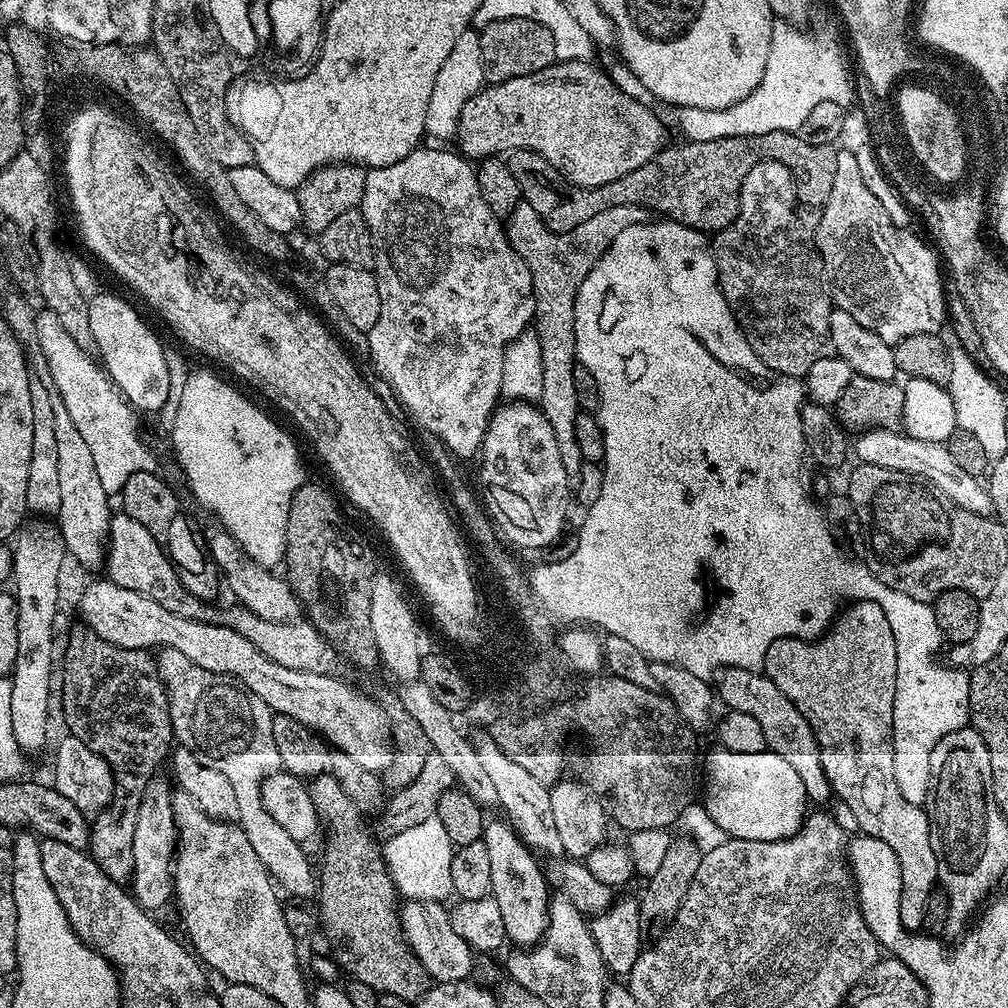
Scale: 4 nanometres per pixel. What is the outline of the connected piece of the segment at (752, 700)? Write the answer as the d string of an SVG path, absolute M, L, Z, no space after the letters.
M725 668L715 677L714 692L719 703L721 700L725 704L725 709L750 714L750 718L754 718L758 726L762 726L762 735L768 743L767 751L782 754L782 758L786 758L786 762L794 766L794 771L798 773L798 778L802 778L808 799L813 805L824 806L828 799L833 799L832 784L822 766L812 727L806 722L802 710L798 710L798 706L794 706L794 702L790 702L790 698L786 698L786 694L782 694L782 690L778 690L778 686L774 686L774 682L770 682L770 678L763 671Z

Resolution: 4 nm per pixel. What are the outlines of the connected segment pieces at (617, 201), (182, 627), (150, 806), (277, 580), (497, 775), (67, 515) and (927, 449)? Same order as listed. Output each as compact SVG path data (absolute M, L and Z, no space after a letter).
M771 132L770 134L758 134L757 136L739 136L738 138L718 138L710 142L698 142L688 140L671 146L661 148L660 153L650 162L638 166L638 170L630 170L630 174L622 174L622 178L614 178L614 182L606 182L606 186L587 188L571 184L563 174L546 158L542 158L536 152L525 148L517 148L515 152L507 153L506 161L510 173L520 187L523 203L534 206L537 214L544 219L544 224L552 232L565 232L574 230L574 226L582 226L586 218L594 218L602 210L610 210L610 206L638 206L648 209L649 213L661 212L661 217L667 218L674 224L685 224L694 231L701 227L720 227L730 221L736 209L736 190L741 181L746 180L746 174L750 174L752 167L763 160L777 160L782 162L790 170L790 174L799 180L800 195L804 200L819 203L828 194L836 169L837 149L831 144L826 146L814 146L806 142L796 132Z
M101 578L85 586L84 593L80 596L80 616L84 619L81 620L83 627L94 630L98 638L114 646L122 646L131 652L152 650L152 647L155 649L157 646L173 648L186 654L186 658L190 658L190 662L194 662L194 666L202 670L231 676L233 680L239 681L251 692L258 694L258 698L262 698L262 702L266 702L266 706L271 708L273 713L288 716L304 724L305 727L312 729L315 735L326 740L335 751L350 754L350 758L354 758L365 770L377 774L383 773L383 768L385 767L385 771L393 759L392 727L388 723L383 708L375 699L371 700L370 697L363 696L358 689L336 680L335 675L310 674L302 670L290 670L290 666L278 666L278 662L266 658L266 654L262 654L262 650L258 650L254 642L238 634L236 628L228 627L227 623L212 624L213 622L208 620L178 618L178 614L170 614L170 610L158 606L154 598L146 598L146 594L138 594L138 590L126 590L126 586L118 586L113 580L107 578Z
M161 778L148 781L140 796L140 805L136 808L134 822L134 866L130 891L136 897L136 903L145 910L160 908L174 896L172 886L172 865L176 858L176 823L172 809L173 785Z
M215 530L206 539L206 551L216 565L223 583L237 596L239 603L267 620L295 620L301 615L300 601L292 592L283 575L275 576L275 571L255 564L238 546L238 542L229 532Z
M489 738L483 740L481 744L475 745L475 750L486 770L486 775L490 777L490 783L494 785L494 790L498 793L496 804L508 811L507 823L516 829L520 839L529 848L537 853L549 852L552 858L559 857L564 852L564 847L562 838L558 838L558 830L554 827L554 813L550 810L549 789L542 782L538 782L538 779L534 778L529 771L513 762L494 741Z
M55 390L50 392L51 409L54 410L55 446L58 454L59 489L61 500L58 523L60 533L68 547L68 556L76 559L84 568L96 568L105 563L108 524L112 521L113 509L108 509L109 492L104 488L104 478L100 466L90 454L78 426L70 422L66 414L66 404Z
M868 428L857 436L860 437L854 440L854 456L857 456L855 459L859 463L884 466L886 470L914 476L942 494L946 494L946 498L962 506L962 510L970 510L970 514L993 515L994 507L985 481L974 474L966 474L950 454L947 443L922 442L920 438L914 438L903 431L891 428Z

